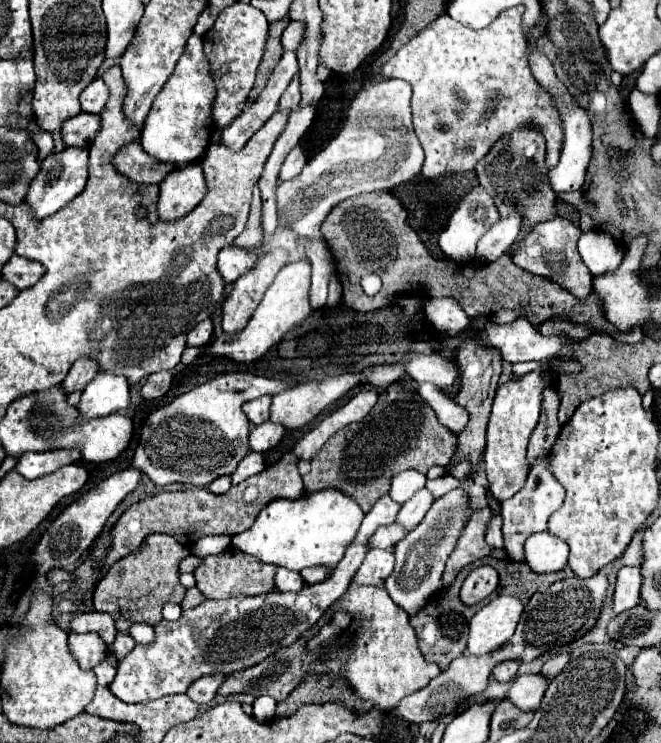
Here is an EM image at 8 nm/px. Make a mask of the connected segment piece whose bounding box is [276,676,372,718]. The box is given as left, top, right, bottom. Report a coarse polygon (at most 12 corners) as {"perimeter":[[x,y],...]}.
{"perimeter":[[308,676],[284,702],[276,718],[304,704],[342,704],[364,716],[372,704],[358,700],[344,682]]}

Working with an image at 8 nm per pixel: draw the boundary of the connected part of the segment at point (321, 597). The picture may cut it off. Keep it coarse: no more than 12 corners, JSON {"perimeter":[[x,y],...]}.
{"perimeter":[[382,496],[334,574],[300,592],[204,600],[116,664],[122,702],[184,694],[290,646],[336,602]]}

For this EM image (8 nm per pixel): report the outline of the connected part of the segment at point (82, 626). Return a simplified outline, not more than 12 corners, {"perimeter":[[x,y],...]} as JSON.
{"perimeter":[[78,612],[70,622],[76,634],[96,632],[108,646],[117,634],[106,612]]}

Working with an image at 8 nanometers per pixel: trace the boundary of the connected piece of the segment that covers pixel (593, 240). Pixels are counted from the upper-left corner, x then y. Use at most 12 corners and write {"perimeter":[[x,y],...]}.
{"perimeter":[[600,230],[584,232],[578,252],[594,278],[616,270],[624,252]]}

